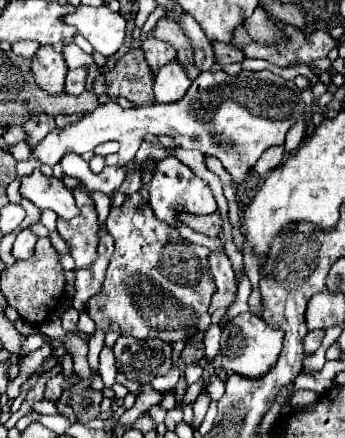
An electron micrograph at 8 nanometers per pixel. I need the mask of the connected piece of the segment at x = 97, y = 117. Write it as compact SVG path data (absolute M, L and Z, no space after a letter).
M203 71L191 83L185 97L175 103L153 103L124 109L113 101L107 101L103 103L103 107L97 107L95 111L83 115L77 123L55 127L45 139L31 147L31 157L53 167L65 153L83 155L85 151L93 151L101 143L119 141L121 151L117 165L125 167L135 157L145 135L165 133L171 135L181 149L195 149L203 155L217 157L231 173L233 181L243 183L247 179L247 173L251 171L251 165L245 167L243 163L237 163L237 145L245 145L245 151L249 151L247 155L261 155L269 147L283 145L287 131L299 121L303 113L305 103L297 85L271 71L241 71L235 77L227 75L225 71Z

